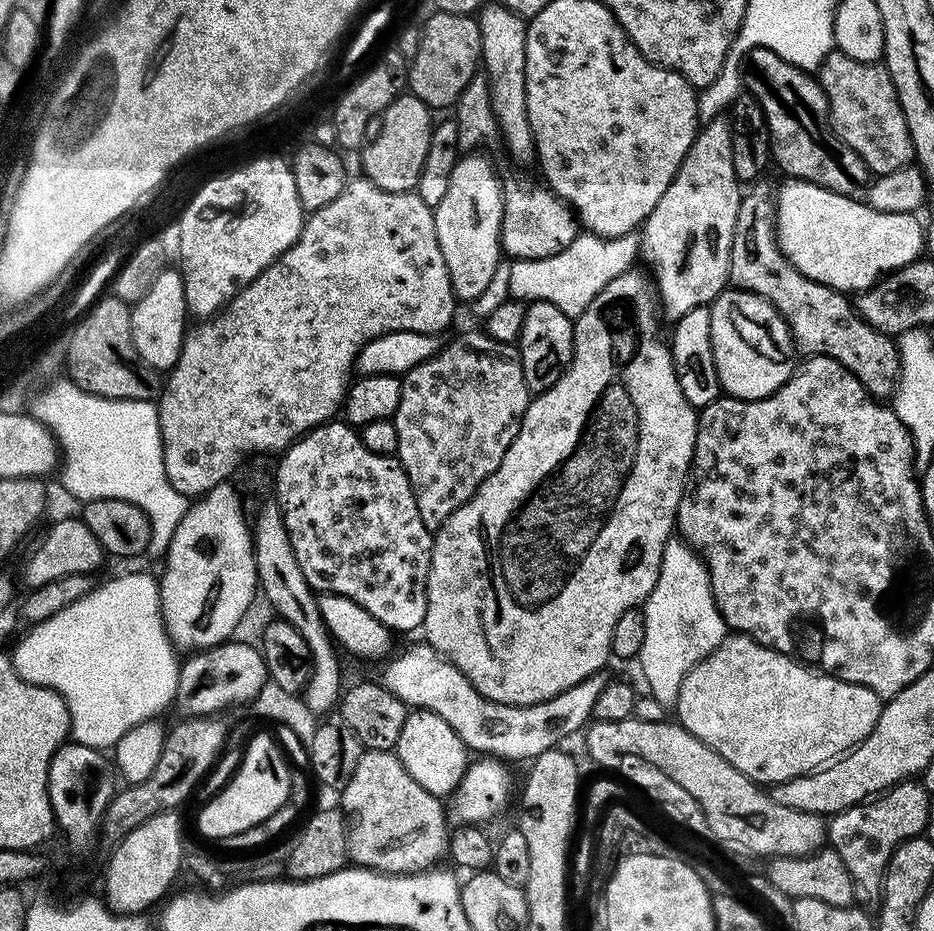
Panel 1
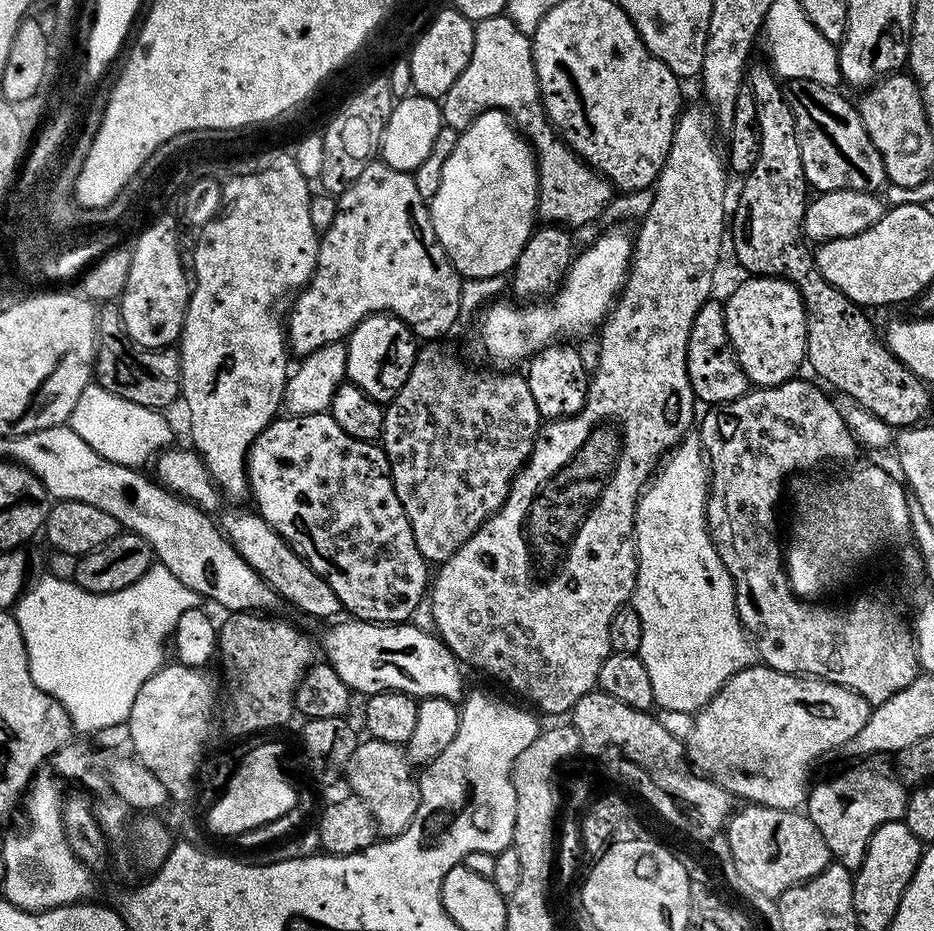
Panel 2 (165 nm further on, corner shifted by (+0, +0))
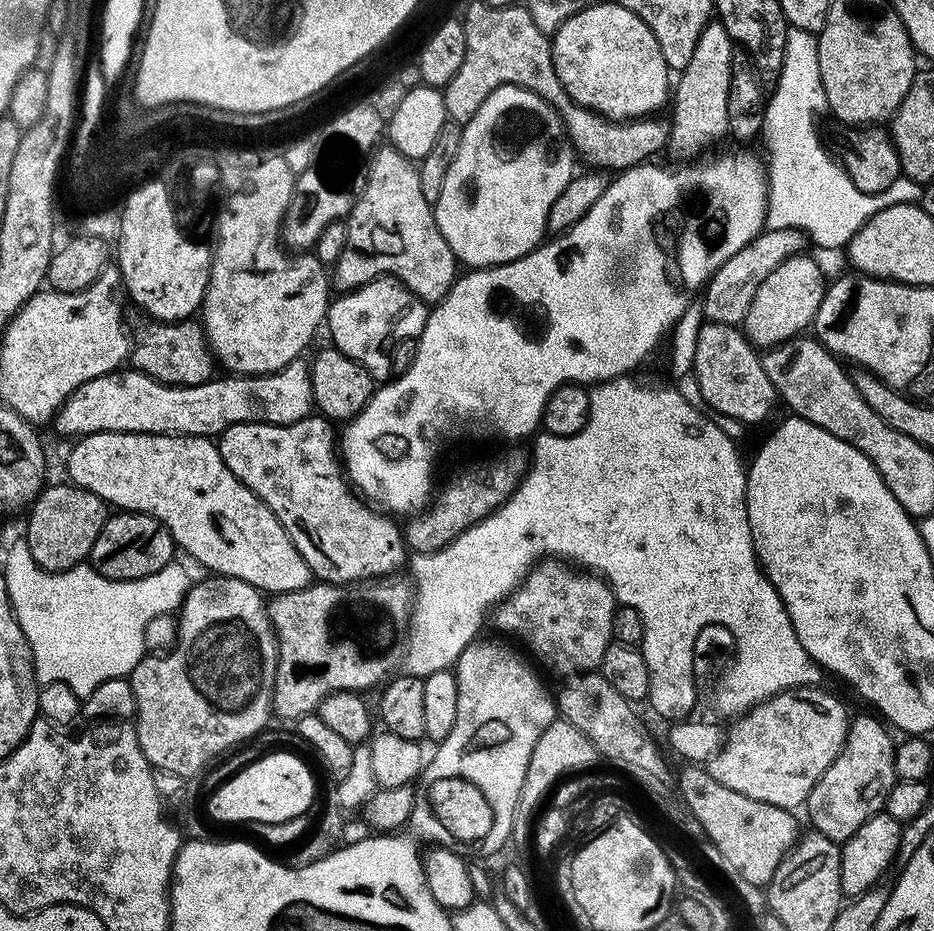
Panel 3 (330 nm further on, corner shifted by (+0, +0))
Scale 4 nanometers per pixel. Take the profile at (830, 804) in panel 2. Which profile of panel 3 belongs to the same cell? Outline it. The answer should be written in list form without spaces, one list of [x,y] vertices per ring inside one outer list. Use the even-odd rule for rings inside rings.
[[[860,716],[857,720],[855,717],[849,723],[843,746],[838,750],[834,762],[826,766],[822,778],[814,782],[806,801],[808,820],[812,823],[809,825],[838,845],[849,840],[858,826],[863,826],[865,822],[870,822],[870,818],[885,811],[888,795],[897,781],[893,733],[883,719],[872,716]]]

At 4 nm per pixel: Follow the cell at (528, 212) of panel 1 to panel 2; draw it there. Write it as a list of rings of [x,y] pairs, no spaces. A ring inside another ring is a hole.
[[[506,14],[475,21],[474,54],[466,70],[458,74],[454,86],[446,90],[438,103],[444,127],[461,133],[482,115],[497,108],[505,112],[517,132],[532,145],[536,153],[536,210],[544,224],[559,224],[577,230],[605,215],[605,208],[614,199],[614,185],[595,168],[585,164],[548,121],[540,97],[534,70],[532,42]]]

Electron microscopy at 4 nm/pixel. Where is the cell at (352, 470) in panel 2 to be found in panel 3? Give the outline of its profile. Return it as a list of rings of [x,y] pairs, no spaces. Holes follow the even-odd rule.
[[[319,414],[307,416],[305,420],[299,420],[293,424],[235,424],[230,426],[226,431],[220,433],[218,437],[218,447],[222,454],[222,462],[226,462],[226,466],[244,483],[267,508],[275,514],[278,522],[282,522],[282,526],[286,530],[286,534],[290,538],[290,542],[294,542],[294,546],[298,550],[298,554],[302,554],[302,558],[306,562],[306,566],[310,566],[313,577],[317,581],[326,584],[354,584],[362,580],[375,580],[377,578],[388,578],[396,572],[400,567],[402,569],[406,564],[406,545],[402,535],[401,527],[397,526],[390,520],[387,515],[379,516],[353,489],[350,487],[345,473],[342,471],[341,461],[338,459],[338,436],[332,433],[333,425],[329,423],[325,417]]]

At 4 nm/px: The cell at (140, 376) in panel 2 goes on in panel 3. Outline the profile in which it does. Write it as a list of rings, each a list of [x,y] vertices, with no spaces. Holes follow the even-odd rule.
[[[189,318],[187,320],[177,320],[175,322],[148,322],[148,325],[145,326],[144,329],[141,330],[140,333],[135,333],[134,343],[130,348],[130,364],[135,371],[144,372],[150,378],[154,378],[158,382],[162,382],[163,384],[181,384],[182,386],[198,386],[199,384],[205,384],[206,381],[213,379],[214,372],[212,372],[212,368],[214,369],[214,357],[212,354],[212,348],[208,345],[208,339],[206,338],[206,334],[204,333],[203,323],[199,319]]]

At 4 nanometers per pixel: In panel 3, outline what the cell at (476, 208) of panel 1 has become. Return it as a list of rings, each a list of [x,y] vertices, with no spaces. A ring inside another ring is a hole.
[[[504,84],[498,90],[494,90],[490,94],[490,98],[486,98],[486,102],[482,102],[482,106],[478,106],[478,110],[472,115],[470,122],[463,125],[462,142],[458,146],[458,154],[454,154],[454,162],[450,162],[450,170],[446,170],[446,182],[442,185],[442,194],[438,194],[438,202],[434,205],[438,230],[442,230],[442,238],[446,238],[457,261],[461,265],[468,264],[464,266],[472,270],[493,268],[499,264],[514,262],[540,247],[546,236],[550,206],[554,206],[554,198],[558,198],[558,194],[562,194],[562,190],[566,190],[566,186],[577,171],[576,164],[578,165],[578,157],[572,143],[568,140],[568,131],[564,129],[560,115],[545,100],[538,98],[538,94],[513,84]]]

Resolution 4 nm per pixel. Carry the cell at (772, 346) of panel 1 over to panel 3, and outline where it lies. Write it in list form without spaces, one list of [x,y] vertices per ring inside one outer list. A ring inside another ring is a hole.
[[[809,254],[786,258],[778,270],[773,270],[758,286],[754,294],[754,302],[750,302],[750,310],[746,314],[742,331],[757,349],[767,350],[775,344],[781,344],[803,333],[804,328],[813,323],[816,311],[824,297],[826,279],[820,264]]]

